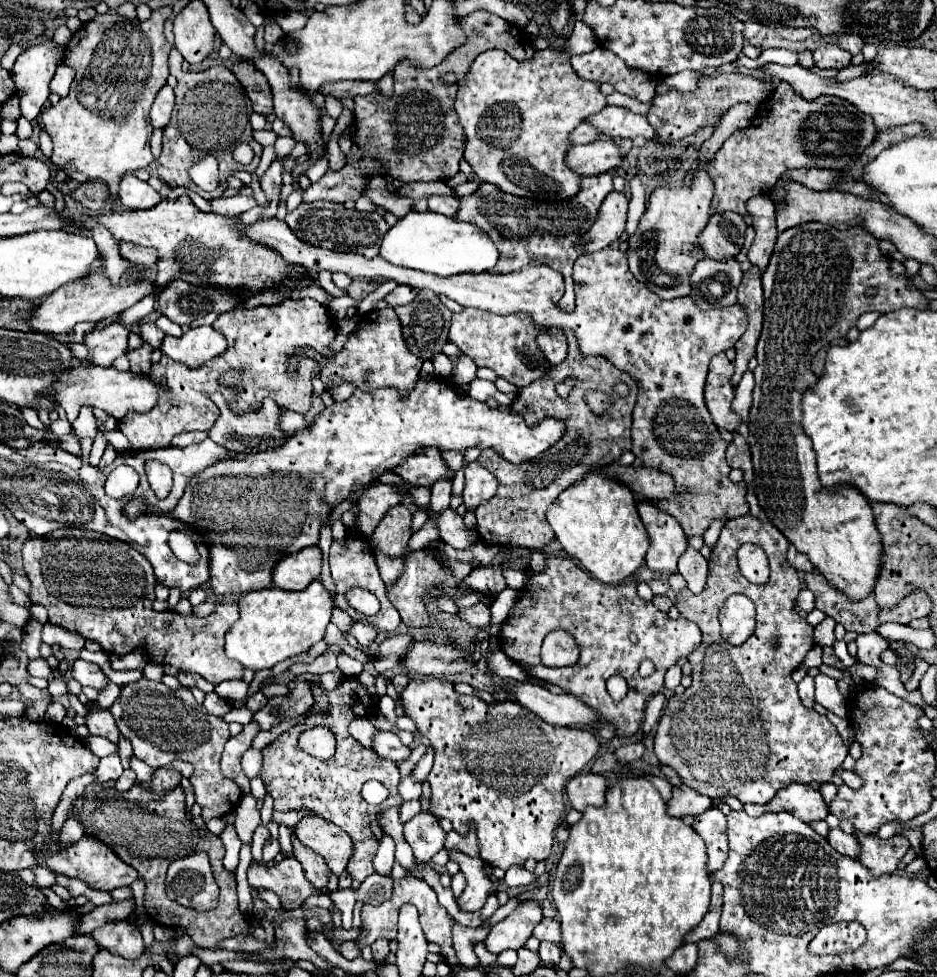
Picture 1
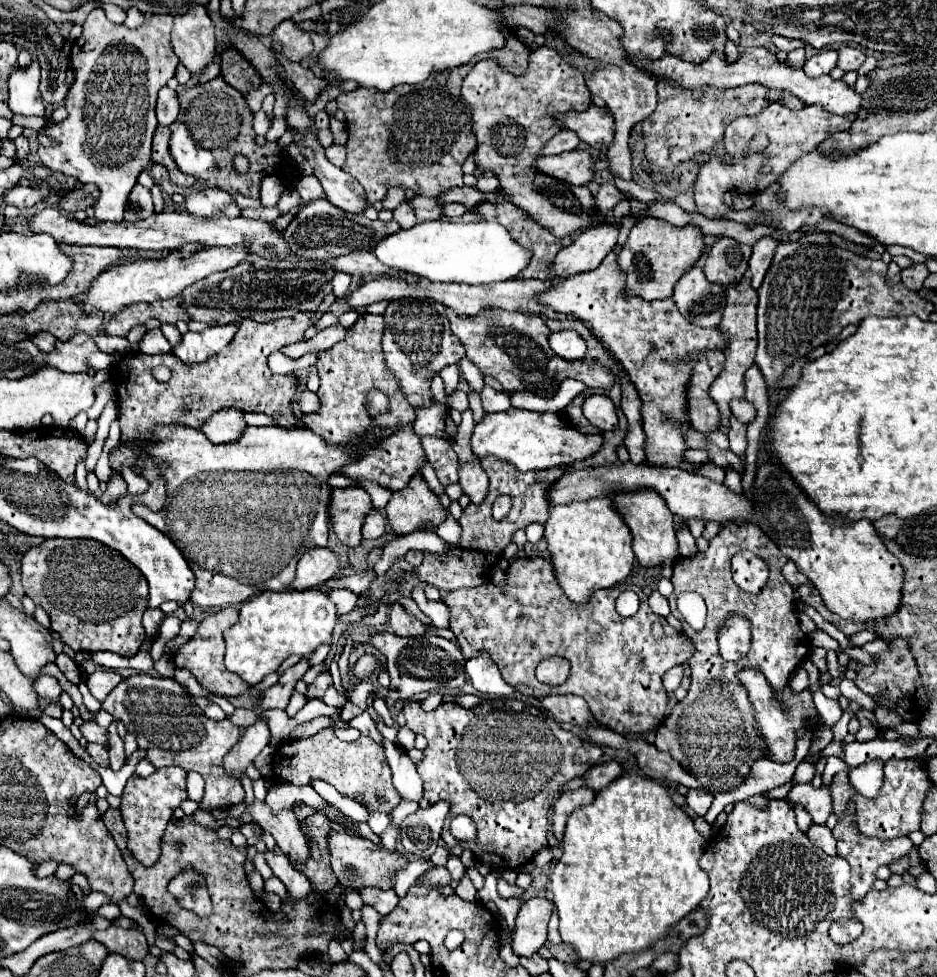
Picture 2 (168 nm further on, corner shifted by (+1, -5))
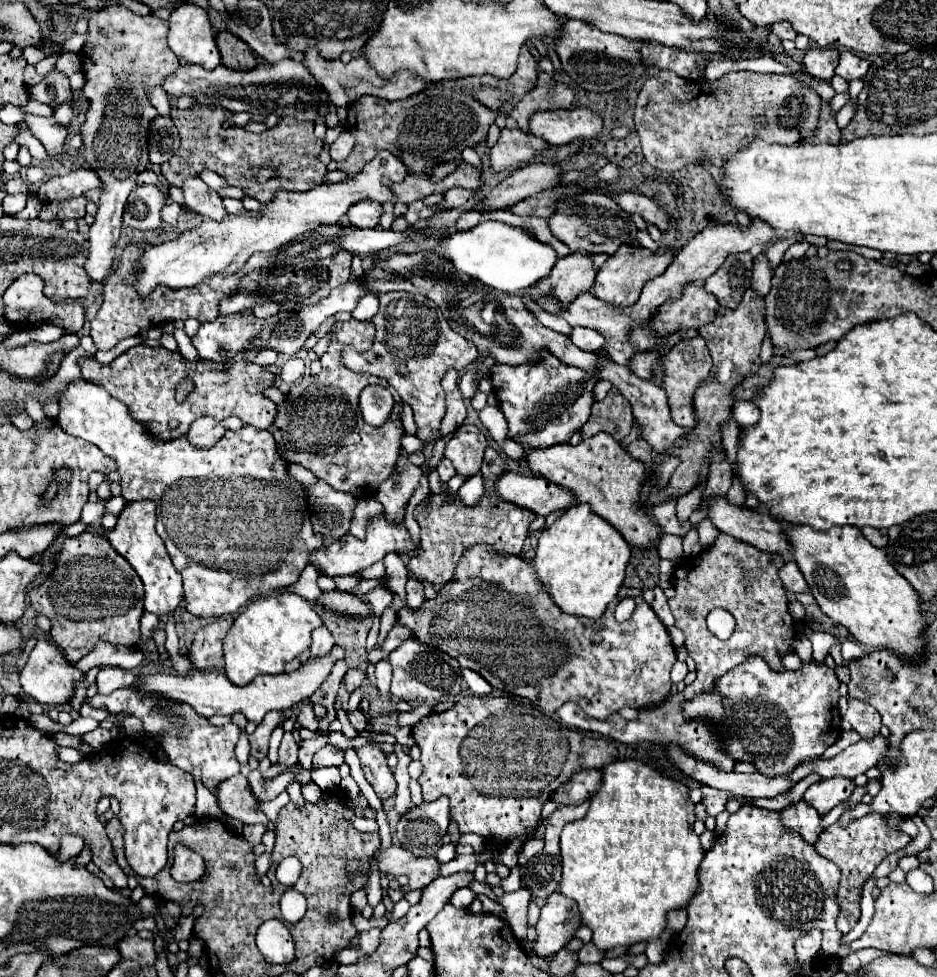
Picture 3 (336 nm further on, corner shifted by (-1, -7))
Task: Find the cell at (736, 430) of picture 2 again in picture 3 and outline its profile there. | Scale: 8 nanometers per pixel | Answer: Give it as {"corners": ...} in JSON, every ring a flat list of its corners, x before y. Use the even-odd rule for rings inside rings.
{"corners":[[734,478,734,482,732,482,730,490,726,492,726,498,728,498,728,502,732,502,732,504,738,504,738,506,742,506,742,504,744,504,746,494,744,494,744,488,742,488,742,484,740,484,740,480,738,480,738,478]]}

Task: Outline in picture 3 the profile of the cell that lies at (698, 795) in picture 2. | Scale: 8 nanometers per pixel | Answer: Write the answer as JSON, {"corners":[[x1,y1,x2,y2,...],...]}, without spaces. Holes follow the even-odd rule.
{"corners":[[710,786,702,788,702,804,706,806,708,816,718,816,726,808,726,802,728,802,728,796,722,790,716,790]]}

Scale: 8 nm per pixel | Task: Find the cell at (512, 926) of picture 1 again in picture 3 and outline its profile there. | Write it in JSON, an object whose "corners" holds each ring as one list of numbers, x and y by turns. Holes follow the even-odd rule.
{"corners":[[558,890,546,898,546,904,540,910,540,918,536,924,536,942,534,954,540,958,552,956,564,948,564,944,572,938,578,928,578,912,574,912,574,902,562,896]]}

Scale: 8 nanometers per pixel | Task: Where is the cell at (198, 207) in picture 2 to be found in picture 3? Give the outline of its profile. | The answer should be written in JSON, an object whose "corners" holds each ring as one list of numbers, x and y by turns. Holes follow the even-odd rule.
{"corners":[[188,178,182,186,182,192,186,198,186,206,192,212,196,212,204,218,216,220,216,222,228,218,228,212,222,204,222,198,210,186,206,186,200,178]]}

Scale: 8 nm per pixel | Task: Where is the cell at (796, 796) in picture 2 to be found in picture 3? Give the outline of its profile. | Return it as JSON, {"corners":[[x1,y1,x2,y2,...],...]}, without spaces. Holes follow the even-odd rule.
{"corners":[[842,776,830,778,830,780,820,780,816,784,812,784,806,792,804,792,804,802,814,806,818,810,820,816,828,814,836,804,840,804,842,800,850,798,854,790,854,782,846,780]]}

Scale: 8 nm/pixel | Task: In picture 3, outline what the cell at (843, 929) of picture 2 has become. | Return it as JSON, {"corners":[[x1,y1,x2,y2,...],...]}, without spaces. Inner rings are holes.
{"corners":[[870,814,864,818,852,820,848,826,842,826,840,822,836,822,822,832,822,836,818,838,816,850,824,858,836,862,842,870,842,880,840,880,840,888,838,888,840,916,836,922,836,926,842,934,848,934,860,918,860,892,862,892,862,884,866,882,866,878,878,868,878,864,890,852,906,848,910,844,910,840,912,838,904,832,890,832,890,828,886,828,886,824,882,824,882,814]]}

